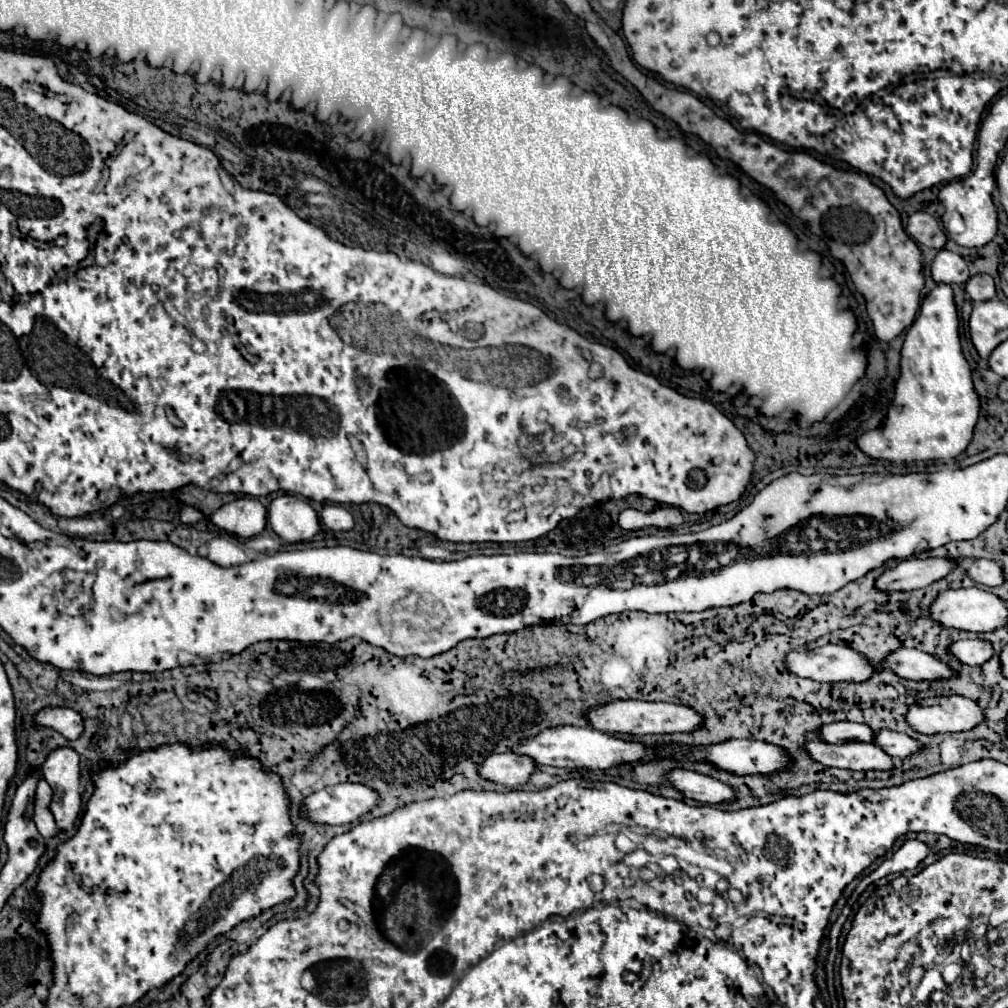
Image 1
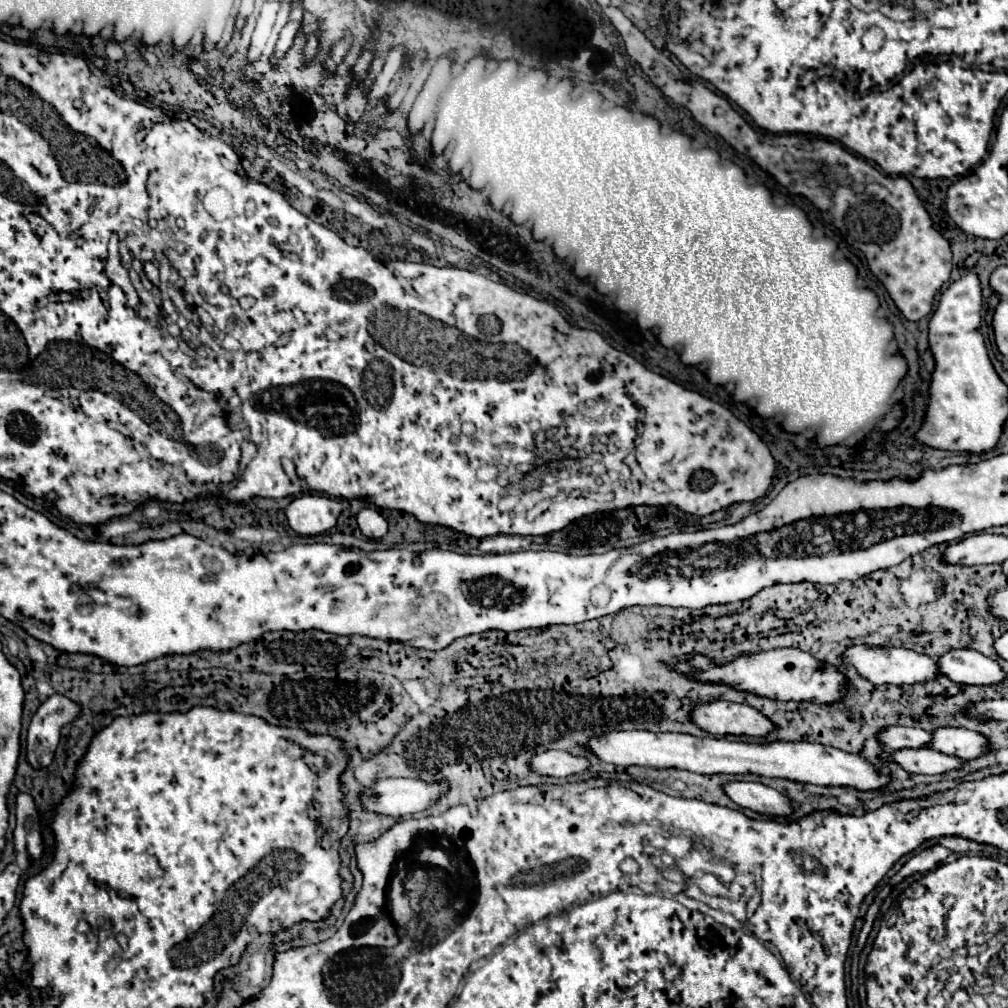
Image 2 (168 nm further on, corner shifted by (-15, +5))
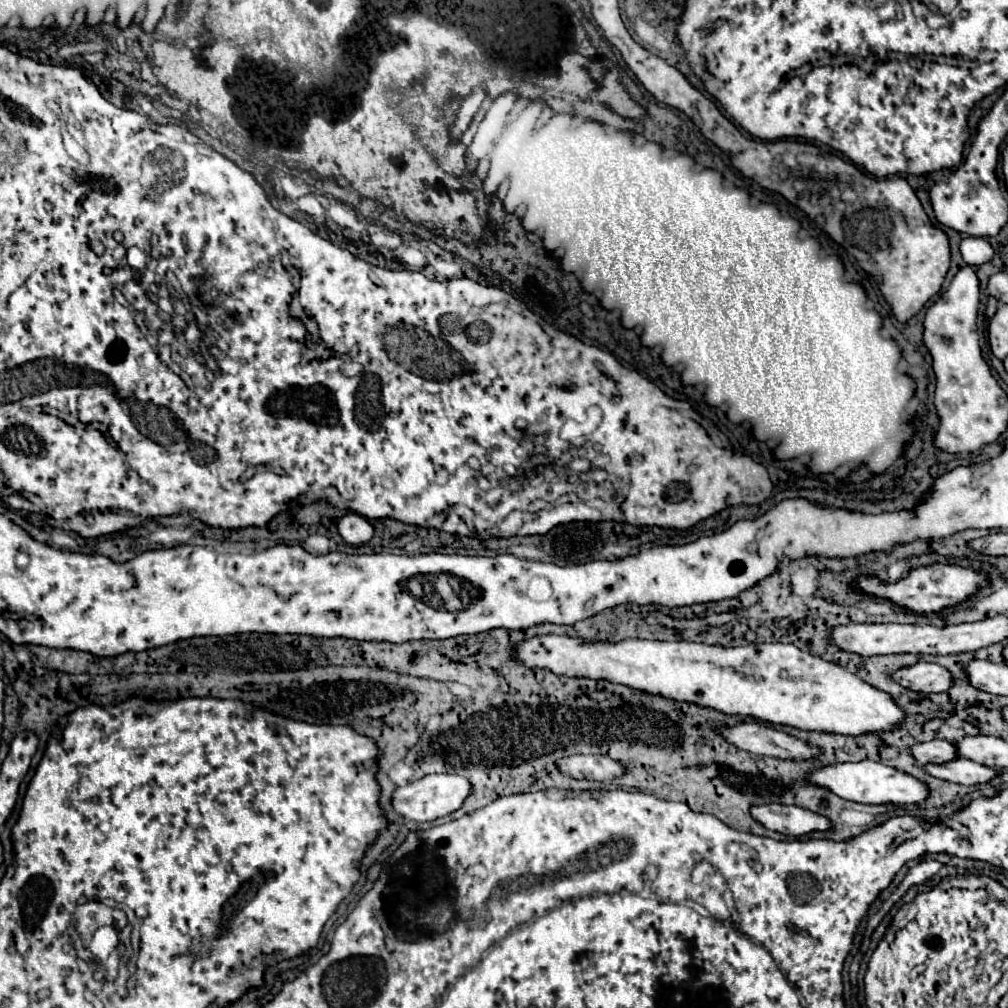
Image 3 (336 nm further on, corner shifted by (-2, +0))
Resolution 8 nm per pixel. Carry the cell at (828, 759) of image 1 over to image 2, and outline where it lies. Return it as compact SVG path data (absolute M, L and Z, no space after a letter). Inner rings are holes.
M931 748L885 752L883 758L899 762L907 772L915 774L945 774L949 770L959 770L965 764L965 760L961 760L959 756L947 756Z

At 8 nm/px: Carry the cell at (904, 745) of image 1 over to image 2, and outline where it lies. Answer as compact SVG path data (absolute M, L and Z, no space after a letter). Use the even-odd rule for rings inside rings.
M939 728L933 732L931 748L963 760L973 760L989 752L989 740L983 734L967 728Z

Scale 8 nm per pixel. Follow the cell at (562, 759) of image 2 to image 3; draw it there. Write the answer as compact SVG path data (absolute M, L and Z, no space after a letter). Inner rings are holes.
M570 755L556 761L562 775L572 779L592 779L592 781L612 781L624 773L624 767L602 755Z

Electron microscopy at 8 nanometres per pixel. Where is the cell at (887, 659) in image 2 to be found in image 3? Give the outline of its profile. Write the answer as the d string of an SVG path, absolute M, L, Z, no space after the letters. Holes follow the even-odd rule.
M924 661L896 669L890 675L890 679L910 691L916 691L916 693L946 691L952 681L950 673L944 667L940 667L936 663L924 663Z

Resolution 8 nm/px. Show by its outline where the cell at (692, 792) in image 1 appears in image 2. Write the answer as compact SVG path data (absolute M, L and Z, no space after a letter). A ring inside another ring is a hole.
M729 782L725 784L725 792L741 808L751 808L771 818L789 816L795 810L787 796L759 782Z

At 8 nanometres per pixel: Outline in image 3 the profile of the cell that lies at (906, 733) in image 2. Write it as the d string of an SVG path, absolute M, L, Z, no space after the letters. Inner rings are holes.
M940 739L914 743L910 747L910 755L918 761L918 765L924 765L924 763L946 763L946 761L952 761L952 759L958 757L954 753L952 743L950 741L940 741Z

